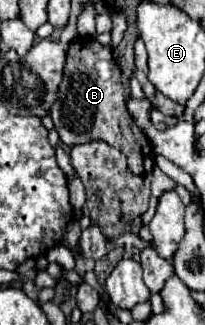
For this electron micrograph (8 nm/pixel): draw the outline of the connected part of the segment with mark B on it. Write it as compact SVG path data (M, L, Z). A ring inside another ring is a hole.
M79 37L71 43L63 67L63 81L57 91L57 101L49 111L59 139L73 147L101 139L115 149L121 149L127 157L127 165L135 175L145 175L147 159L153 159L151 145L143 131L133 123L125 109L125 89L121 83L121 69L117 69L111 47L105 47L89 37ZM105 65L111 67L105 73Z

